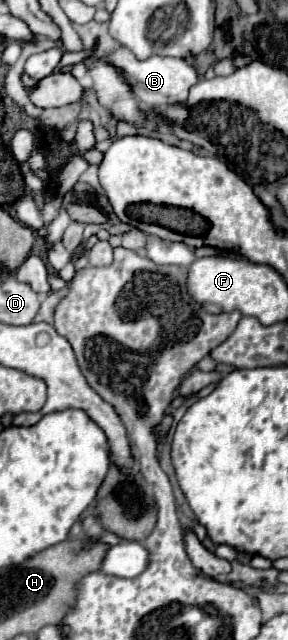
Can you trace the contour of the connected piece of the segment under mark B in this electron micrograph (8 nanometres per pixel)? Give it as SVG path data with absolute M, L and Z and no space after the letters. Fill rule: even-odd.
M116 48L110 54L106 54L102 60L106 60L106 64L114 64L116 68L122 68L122 76L126 76L126 82L132 86L134 96L152 108L166 108L170 104L184 104L188 98L190 86L198 82L196 70L186 60L178 60L178 58L150 56L148 60L140 62L134 58L134 54L130 50Z

